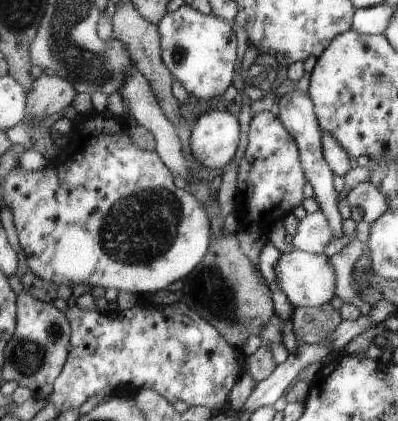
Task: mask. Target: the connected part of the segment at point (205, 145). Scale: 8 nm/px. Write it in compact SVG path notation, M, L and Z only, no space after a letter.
M212 108L198 116L191 128L190 150L205 172L222 168L234 159L240 140L236 116Z

